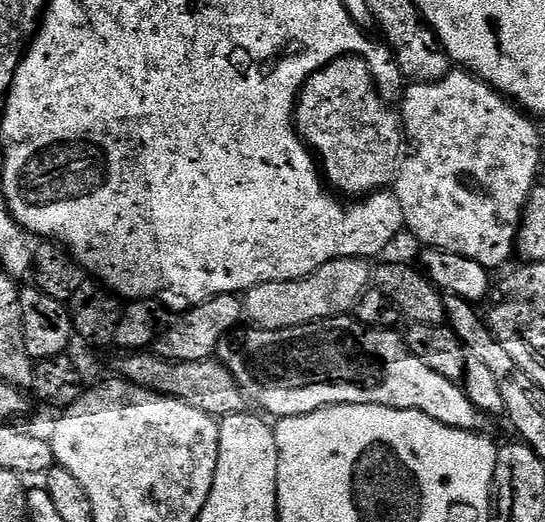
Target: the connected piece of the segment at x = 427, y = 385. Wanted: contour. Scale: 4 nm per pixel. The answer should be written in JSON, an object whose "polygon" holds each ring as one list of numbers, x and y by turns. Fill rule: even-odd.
{"polygon":[[347,315,337,316,334,320,319,320,313,324,306,326,298,326,290,330,266,330,255,326,247,329,241,336,232,334,225,339,224,343,218,349,218,359,229,372,232,373,233,380,240,385,244,391,245,397,249,401,252,400,257,404,261,413,267,414,272,418,283,418,286,416,301,416,302,414,314,414,323,408,330,406,338,406,339,404,369,404,370,406,386,406,387,408,397,408,398,410,414,410,426,414,430,418,434,418,438,422,442,422,451,428,461,428,464,432,483,433,486,417,480,412,478,406,474,406,474,402,470,402,470,398,464,392,463,387,455,380,447,380,442,378,442,374,434,374,434,370,430,370,430,366,423,364,419,358,414,358,414,354,410,354,407,344,404,343,401,333,396,330,381,330,380,328,367,328,355,318,349,318]]}

